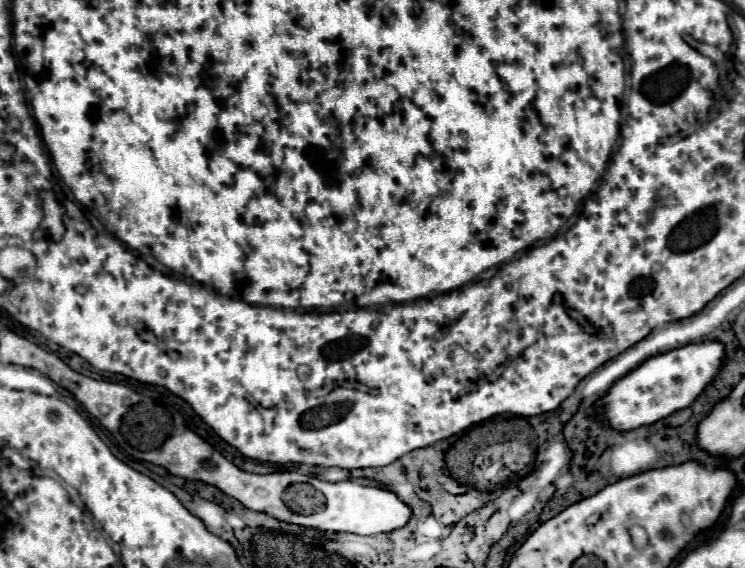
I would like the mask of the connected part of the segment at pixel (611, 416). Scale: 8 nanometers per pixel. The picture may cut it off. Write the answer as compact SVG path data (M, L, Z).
M721 343L687 345L683 349L651 357L641 367L619 379L597 403L603 405L601 419L605 419L605 423L609 423L617 431L629 431L641 425L651 425L679 409L685 409L697 399L697 395L707 387L707 383L711 383L711 379L721 369L721 361Z

